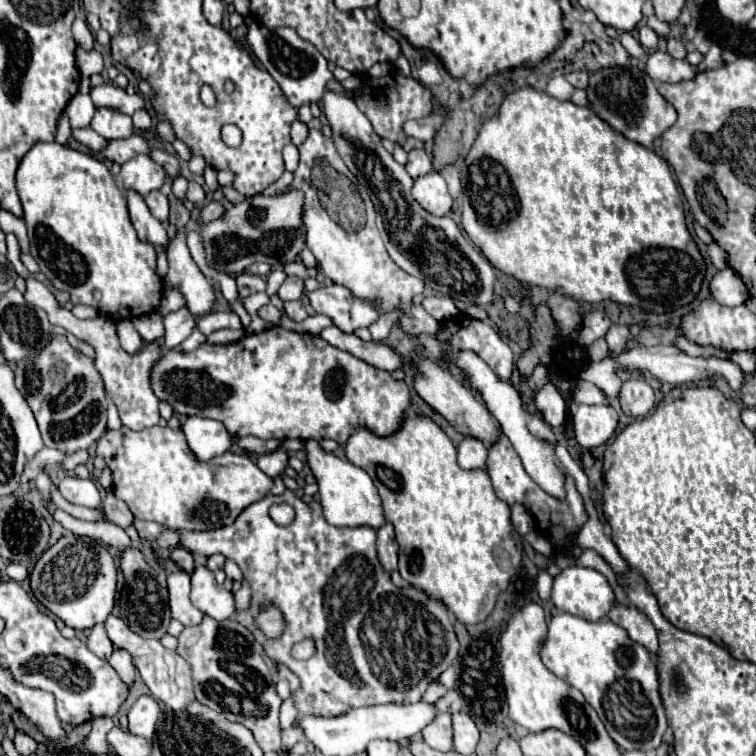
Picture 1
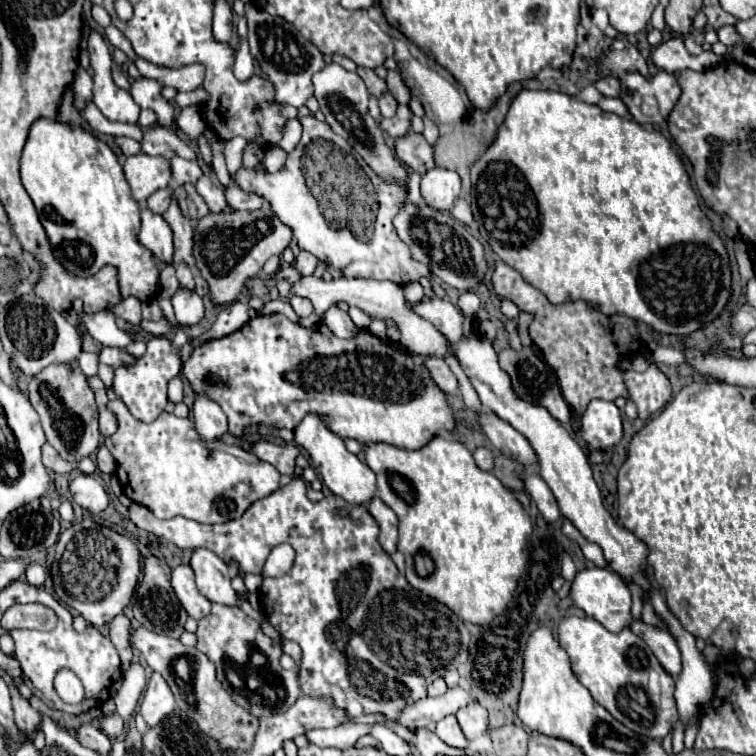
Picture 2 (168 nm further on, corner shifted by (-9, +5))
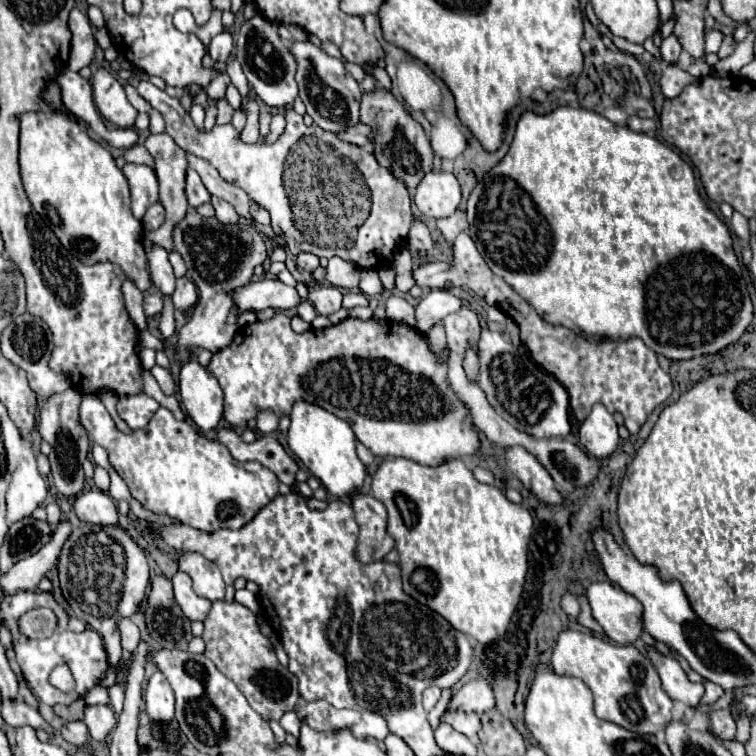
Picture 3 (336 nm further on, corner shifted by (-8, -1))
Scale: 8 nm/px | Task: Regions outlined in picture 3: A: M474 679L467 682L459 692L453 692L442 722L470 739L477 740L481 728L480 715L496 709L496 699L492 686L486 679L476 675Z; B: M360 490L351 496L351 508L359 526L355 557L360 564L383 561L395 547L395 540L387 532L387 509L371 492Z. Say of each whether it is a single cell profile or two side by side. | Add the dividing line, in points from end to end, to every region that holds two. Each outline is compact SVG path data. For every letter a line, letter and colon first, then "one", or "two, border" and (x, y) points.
A: two, border (448, 709), (474, 710), (479, 715)
B: one

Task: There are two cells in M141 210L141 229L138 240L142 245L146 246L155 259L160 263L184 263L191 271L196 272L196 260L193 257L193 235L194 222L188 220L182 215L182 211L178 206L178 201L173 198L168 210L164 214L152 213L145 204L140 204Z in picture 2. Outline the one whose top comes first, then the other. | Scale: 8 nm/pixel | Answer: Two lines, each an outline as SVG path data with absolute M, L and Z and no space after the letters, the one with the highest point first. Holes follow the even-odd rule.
M173 198L163 218L173 233L173 264L184 263L191 271L196 272L196 260L193 257L194 222L182 215L178 201Z
M140 204L141 229L138 240L146 246L160 263L173 263L173 233L163 215L152 213Z

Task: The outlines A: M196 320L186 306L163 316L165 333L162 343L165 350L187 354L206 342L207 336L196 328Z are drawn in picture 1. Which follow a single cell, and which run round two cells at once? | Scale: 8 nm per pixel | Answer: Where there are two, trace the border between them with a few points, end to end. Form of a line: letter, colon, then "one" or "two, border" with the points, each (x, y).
A: two, border (195, 328), (184, 339), (174, 349)

